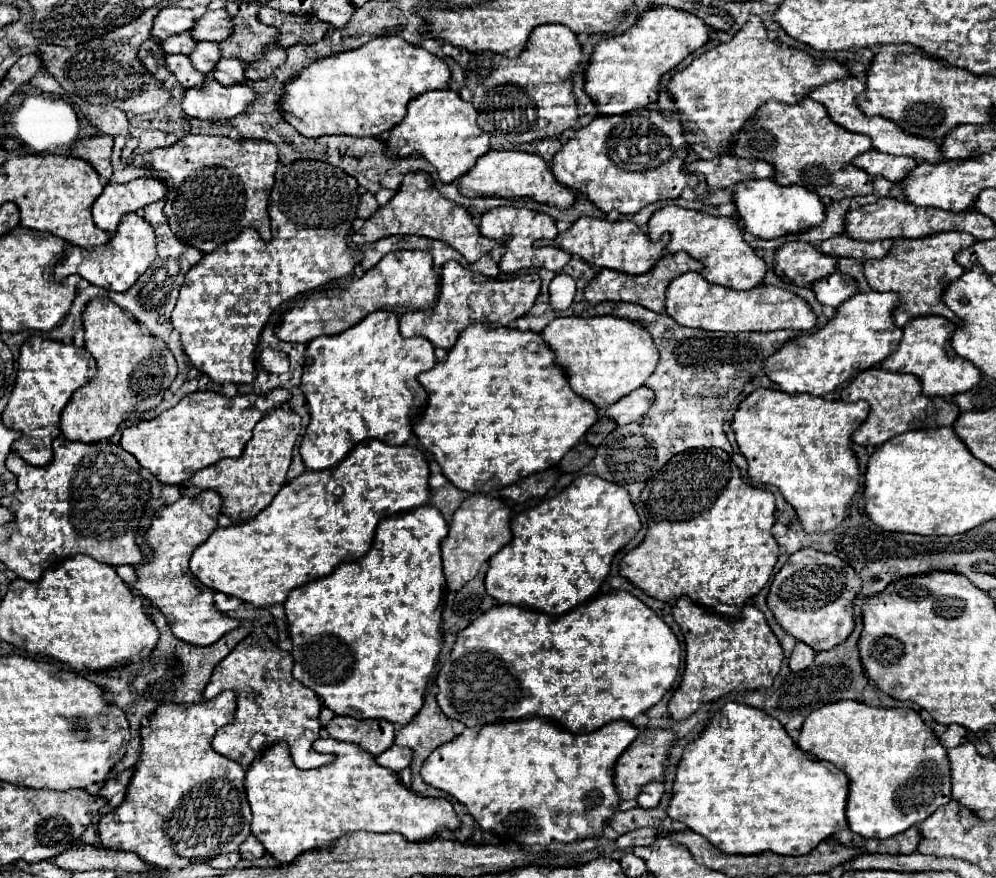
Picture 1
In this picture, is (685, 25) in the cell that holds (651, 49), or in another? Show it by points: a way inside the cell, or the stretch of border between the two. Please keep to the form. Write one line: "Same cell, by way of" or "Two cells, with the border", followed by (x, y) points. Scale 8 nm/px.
Same cell, by way of (667, 37)

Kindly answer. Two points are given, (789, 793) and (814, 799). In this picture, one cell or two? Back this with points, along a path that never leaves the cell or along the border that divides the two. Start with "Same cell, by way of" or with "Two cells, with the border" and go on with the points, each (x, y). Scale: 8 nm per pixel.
Same cell, by way of (802, 796)

